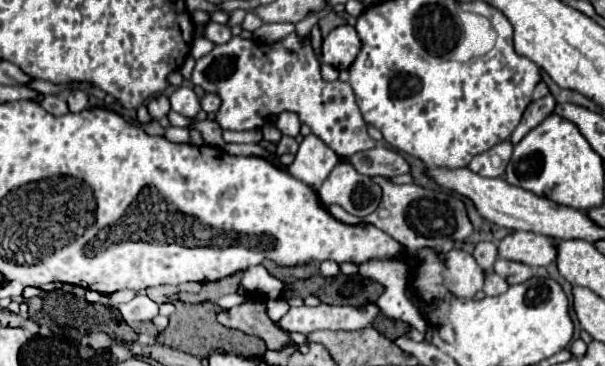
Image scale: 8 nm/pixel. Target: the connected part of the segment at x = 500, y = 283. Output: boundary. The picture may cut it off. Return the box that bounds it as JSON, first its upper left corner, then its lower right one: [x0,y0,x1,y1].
[484,273,508,295]

